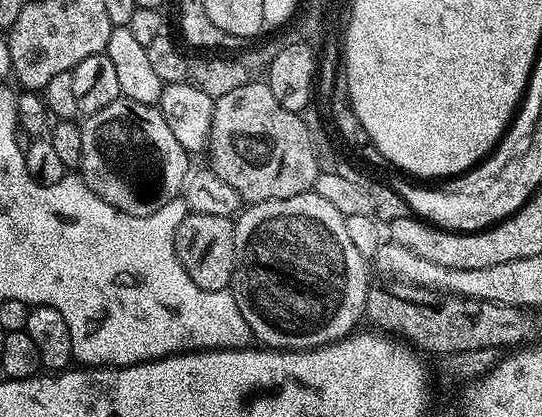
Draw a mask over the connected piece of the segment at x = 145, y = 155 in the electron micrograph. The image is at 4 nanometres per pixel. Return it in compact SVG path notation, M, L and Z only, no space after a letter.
M120 97L112 101L112 105L100 109L100 113L85 116L80 126L84 137L80 178L105 203L129 215L147 215L156 213L156 209L168 205L168 201L179 198L186 173L192 167L191 156L180 145L180 141L176 141L172 129L168 129L168 121L164 121L157 106Z

